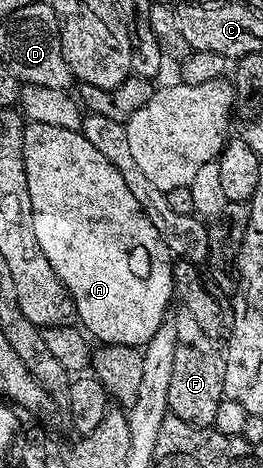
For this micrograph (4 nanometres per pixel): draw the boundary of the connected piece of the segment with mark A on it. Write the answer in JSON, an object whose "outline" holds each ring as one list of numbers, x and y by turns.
{"outline":[[28,123,23,130,23,161,25,162,25,178,29,186,31,213,33,214,33,234,37,234,37,246,45,249,49,258,49,266,53,266,53,274,57,274,57,278,61,278,61,282,67,288,67,293,73,298,78,323,96,341,99,339,99,342,103,344,129,344,132,346,147,344,149,338,153,338,153,334,157,334,157,326,161,326,161,322,168,315,167,303,172,303,175,294,173,274,171,273,173,257,164,242,161,242,160,235,154,231,153,223,149,222,145,211,133,198,132,191,125,186,125,181,118,173,117,167,113,166,112,162,109,162,100,151,89,143,82,131,64,131,60,126,34,123]]}

